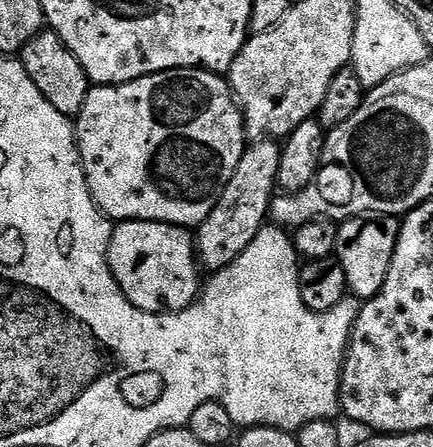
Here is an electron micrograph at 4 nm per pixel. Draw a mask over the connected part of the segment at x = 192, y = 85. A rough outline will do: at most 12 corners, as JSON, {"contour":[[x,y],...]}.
{"contour":[[222,74],[92,86],[77,116],[112,221],[188,229],[245,150]]}

